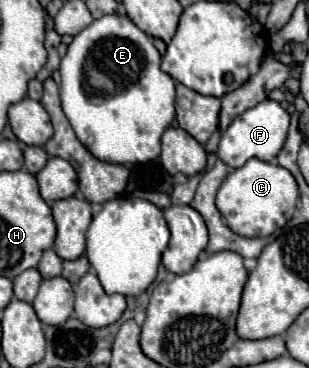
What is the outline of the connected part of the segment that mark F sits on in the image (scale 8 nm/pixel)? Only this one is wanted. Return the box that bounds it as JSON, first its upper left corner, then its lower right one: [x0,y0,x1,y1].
[217,101,289,169]

